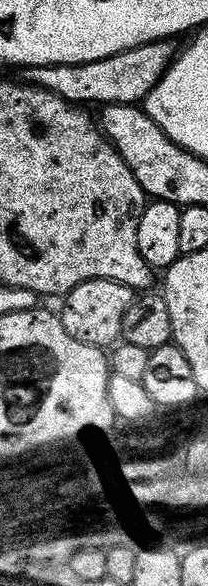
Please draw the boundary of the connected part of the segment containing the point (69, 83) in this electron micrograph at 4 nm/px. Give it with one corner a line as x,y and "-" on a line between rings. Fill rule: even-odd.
157,39
144,45
136,45
127,51
100,57
96,61
23,67
17,72
16,79
19,83
31,83
48,89
75,105
90,105
86,103
138,105
145,100
147,93
157,85
166,68
170,66
170,61
176,54
176,47
172,44
170,39

